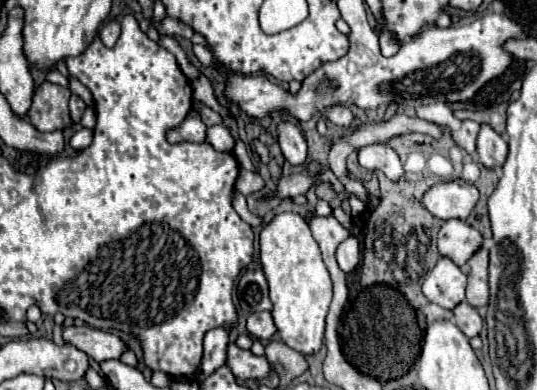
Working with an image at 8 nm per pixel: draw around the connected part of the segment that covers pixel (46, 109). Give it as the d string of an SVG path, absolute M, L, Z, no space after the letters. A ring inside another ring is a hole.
M44 82L34 90L32 106L28 110L30 124L40 132L54 132L72 126L68 112L70 90L58 84Z

